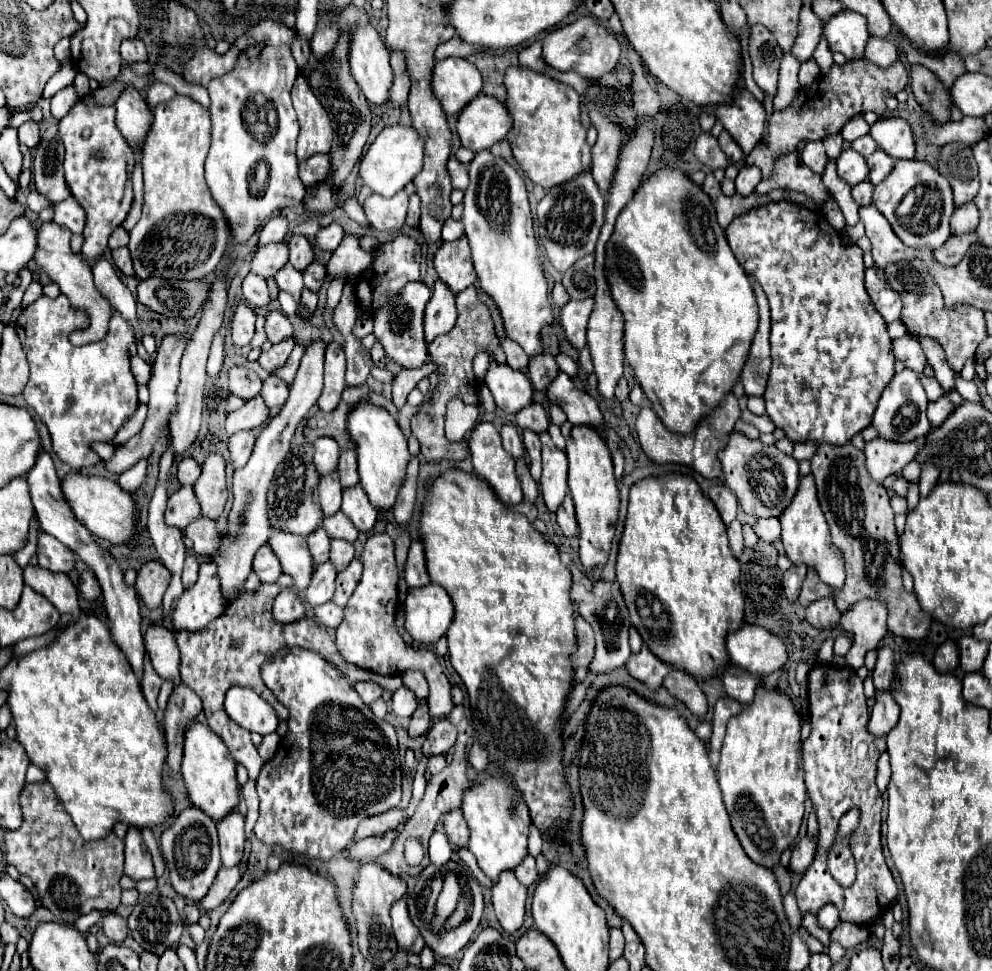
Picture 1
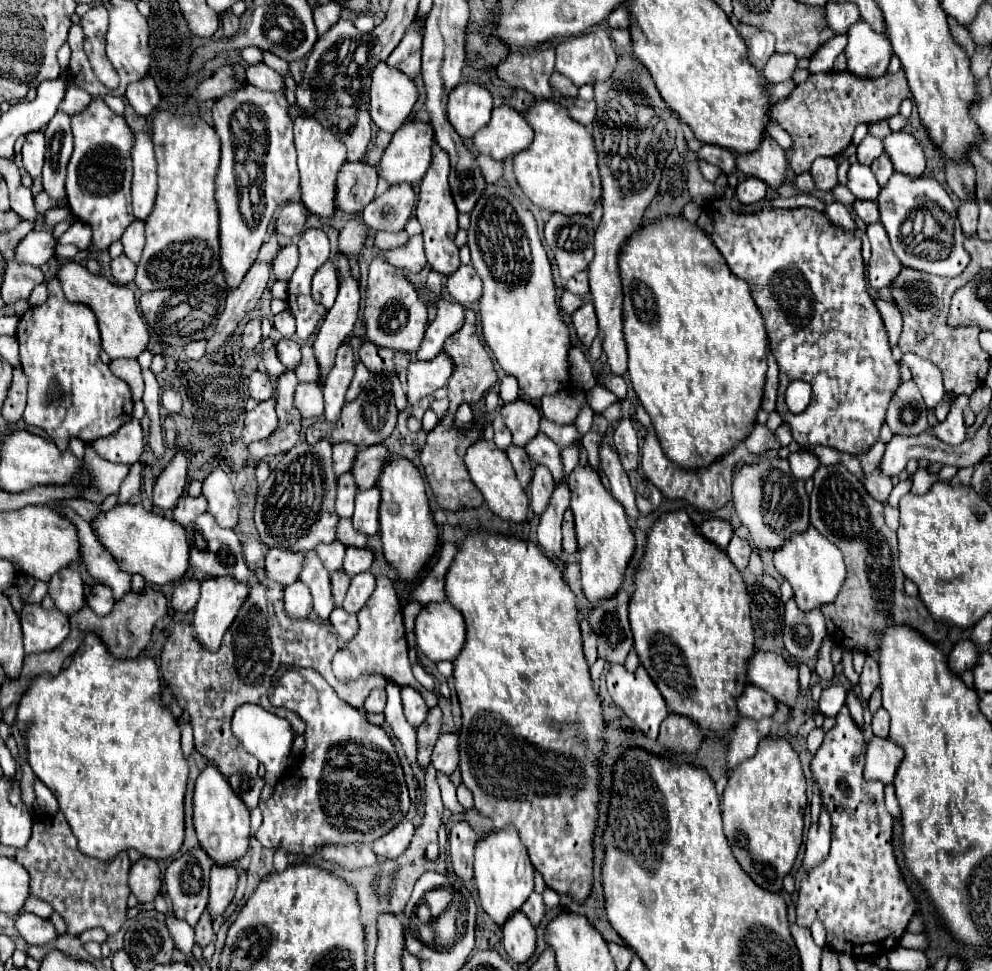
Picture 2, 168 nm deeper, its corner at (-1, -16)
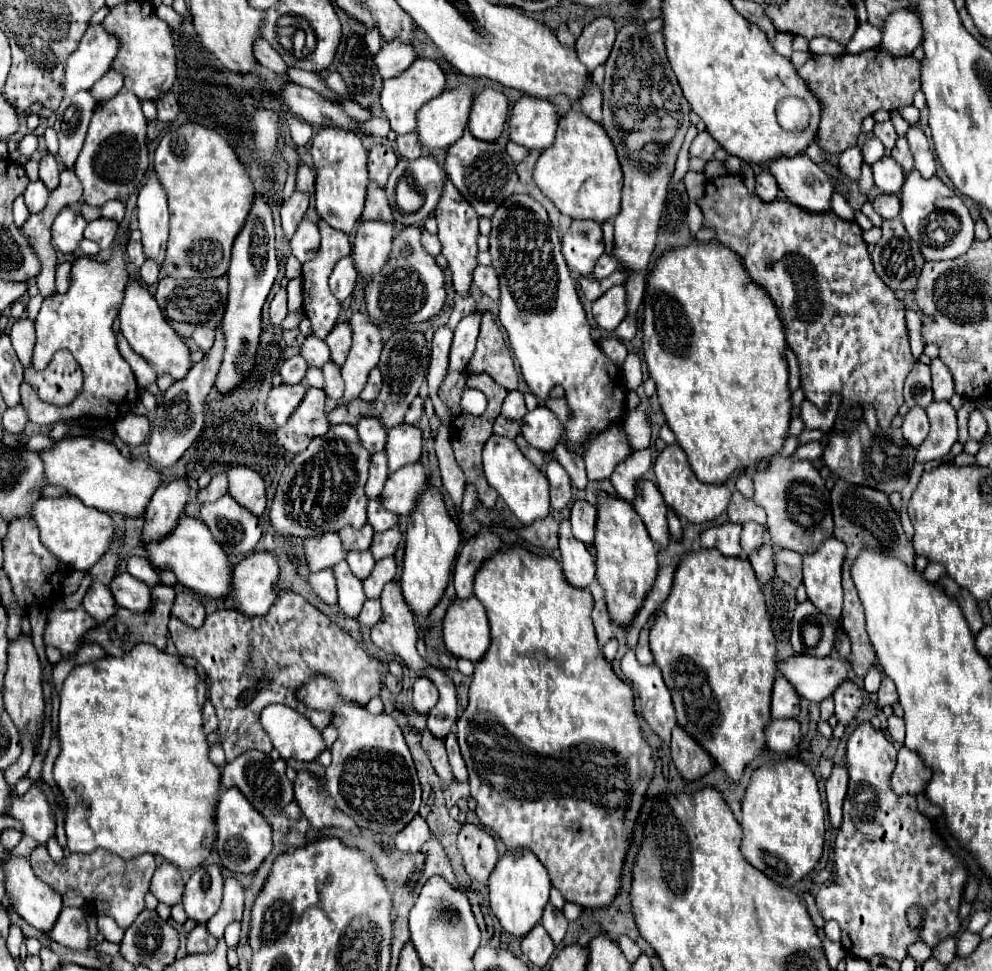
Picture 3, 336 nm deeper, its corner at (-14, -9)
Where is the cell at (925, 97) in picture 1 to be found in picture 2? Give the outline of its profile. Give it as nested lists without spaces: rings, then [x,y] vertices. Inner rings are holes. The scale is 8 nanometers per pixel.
[[[946,162],[946,182],[960,202],[974,198],[974,166],[972,164],[950,164]]]

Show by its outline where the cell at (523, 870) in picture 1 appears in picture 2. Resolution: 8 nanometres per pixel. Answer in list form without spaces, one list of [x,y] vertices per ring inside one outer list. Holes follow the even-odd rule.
[[[534,892],[534,896],[530,896],[530,898],[526,900],[526,904],[522,906],[522,912],[528,916],[528,920],[530,920],[534,926],[538,926],[540,920],[544,918],[544,914],[546,914],[546,906],[544,906],[544,902],[542,902],[542,896]]]

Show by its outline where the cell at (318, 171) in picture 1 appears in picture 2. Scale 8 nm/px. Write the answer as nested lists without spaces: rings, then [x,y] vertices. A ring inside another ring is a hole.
[[[364,160],[346,162],[338,174],[336,204],[346,214],[360,214],[376,192],[378,172]]]

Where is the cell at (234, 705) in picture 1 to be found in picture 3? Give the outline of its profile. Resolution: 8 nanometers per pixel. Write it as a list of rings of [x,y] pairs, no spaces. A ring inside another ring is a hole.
[[[267,705],[259,715],[259,723],[283,759],[315,761],[325,749],[321,733],[307,721],[307,717],[291,707]]]

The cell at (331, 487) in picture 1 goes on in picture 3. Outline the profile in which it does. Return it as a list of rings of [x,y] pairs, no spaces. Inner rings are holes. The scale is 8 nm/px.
[[[375,453],[371,457],[369,479],[367,479],[367,485],[365,485],[367,499],[377,499],[379,497],[387,477],[389,477],[389,473],[387,473],[387,457],[385,457],[385,453]]]

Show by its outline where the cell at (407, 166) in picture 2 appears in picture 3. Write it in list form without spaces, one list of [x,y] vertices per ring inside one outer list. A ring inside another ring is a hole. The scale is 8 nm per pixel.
[[[457,87],[443,91],[439,97],[431,99],[419,109],[417,137],[425,153],[429,151],[431,155],[437,155],[461,137],[467,125],[467,113],[473,95],[473,89]]]

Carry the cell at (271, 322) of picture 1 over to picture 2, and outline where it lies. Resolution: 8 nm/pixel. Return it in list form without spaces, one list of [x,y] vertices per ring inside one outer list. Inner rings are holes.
[[[280,340],[280,342],[276,344],[276,354],[278,354],[278,360],[280,360],[286,368],[290,368],[290,370],[294,370],[294,368],[300,364],[300,358],[302,358],[302,354],[300,354],[300,344],[294,342],[294,340]]]

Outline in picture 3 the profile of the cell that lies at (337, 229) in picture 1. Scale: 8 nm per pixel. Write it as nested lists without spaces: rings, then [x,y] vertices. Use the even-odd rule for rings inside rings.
[[[373,181],[367,187],[367,201],[365,201],[365,209],[363,209],[363,215],[359,221],[361,223],[363,221],[383,221],[383,223],[393,221],[389,201],[387,201],[383,189],[379,185],[375,185]]]

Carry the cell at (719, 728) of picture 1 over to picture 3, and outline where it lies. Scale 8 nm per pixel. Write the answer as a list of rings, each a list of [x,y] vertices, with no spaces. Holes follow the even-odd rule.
[[[771,719],[765,727],[765,743],[773,753],[787,753],[801,741],[801,729],[795,719]]]

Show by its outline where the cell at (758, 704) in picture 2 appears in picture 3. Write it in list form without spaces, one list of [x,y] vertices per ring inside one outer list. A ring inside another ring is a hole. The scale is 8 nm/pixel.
[[[777,673],[773,695],[771,695],[771,717],[797,717],[799,713],[799,695],[791,689],[789,681]]]

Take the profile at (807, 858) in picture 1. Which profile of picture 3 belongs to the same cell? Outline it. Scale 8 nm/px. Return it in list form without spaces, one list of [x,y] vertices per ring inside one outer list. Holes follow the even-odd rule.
[[[837,763],[831,777],[827,779],[827,807],[829,807],[829,823],[833,829],[841,827],[841,805],[847,793],[847,769],[843,763]]]

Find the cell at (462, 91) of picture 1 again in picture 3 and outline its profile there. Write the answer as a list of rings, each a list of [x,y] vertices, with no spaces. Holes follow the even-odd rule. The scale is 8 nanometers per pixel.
[[[485,87],[471,101],[469,129],[481,141],[495,141],[505,127],[509,115],[507,97],[491,87]]]

